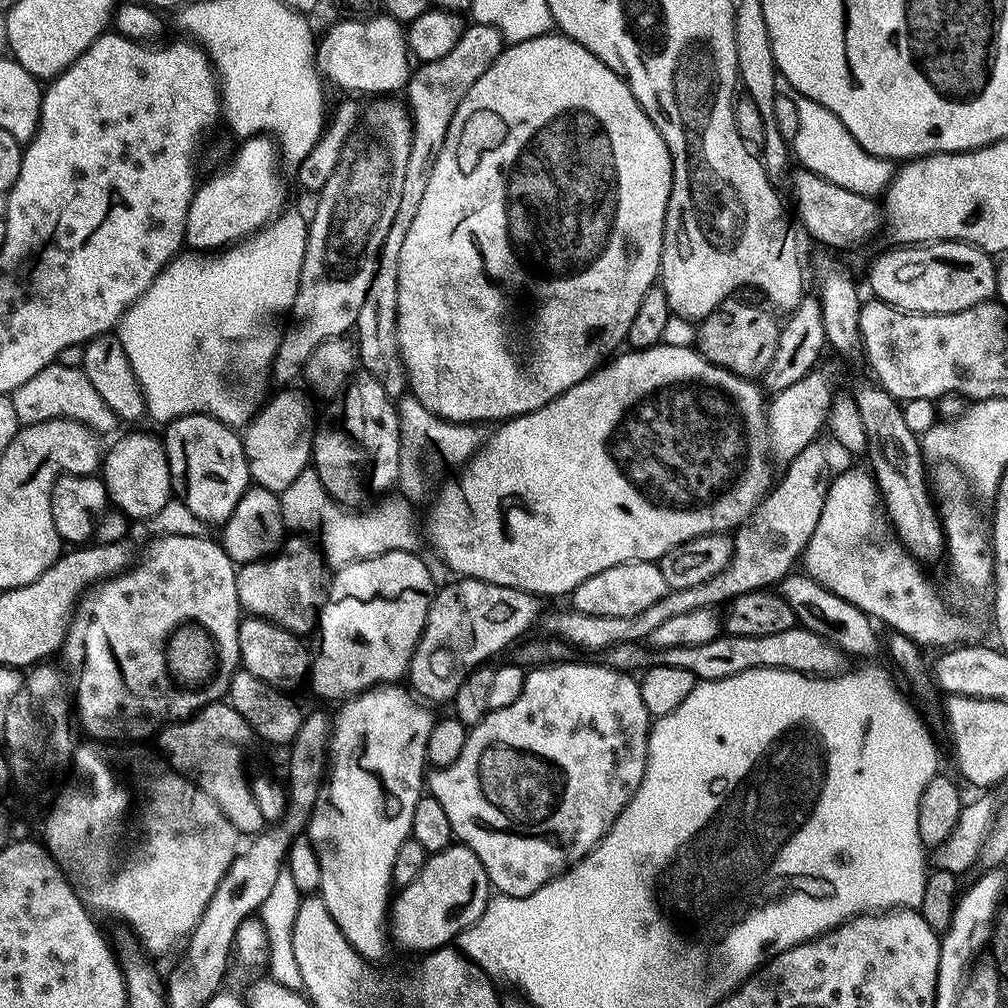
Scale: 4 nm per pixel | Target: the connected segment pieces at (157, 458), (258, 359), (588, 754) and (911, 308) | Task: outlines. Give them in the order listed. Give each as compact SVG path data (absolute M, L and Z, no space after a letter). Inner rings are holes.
M128 432L113 442L112 449L109 452L107 449L102 456L102 479L109 501L132 522L150 521L174 496L164 441L148 432Z
M288 210L256 235L219 254L197 254L188 250L160 272L118 325L126 358L130 358L130 366L144 392L144 406L149 417L167 422L190 413L202 413L237 430L247 425L261 407L264 391L270 385L272 359L282 335L280 315L291 309L298 294L307 245L305 217L303 220L298 213Z
M603 663L550 664L533 667L525 675L522 694L518 694L513 704L505 708L491 709L488 715L482 718L482 722L471 725L466 746L462 746L462 754L458 754L458 762L446 768L432 768L426 776L427 795L432 796L438 806L442 806L446 818L450 818L453 837L470 850L474 850L474 854L478 854L488 875L489 885L512 900L534 894L542 886L579 864L599 844L604 835L612 829L612 823L620 819L624 808L632 801L632 796L642 782L648 761L650 717L646 702L642 702L640 681L635 675L605 666Z
M937 240L931 244L919 246L892 246L872 264L868 272L868 284L872 287L871 295L883 304L901 308L904 312L922 314L950 314L958 310L970 310L982 302L996 296L997 265L992 264L993 257L972 244L963 244L961 240Z

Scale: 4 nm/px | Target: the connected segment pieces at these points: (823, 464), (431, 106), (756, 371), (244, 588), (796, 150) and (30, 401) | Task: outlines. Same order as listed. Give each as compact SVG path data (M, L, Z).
M817 443L804 447L787 463L782 480L765 496L755 515L741 525L733 535L731 562L710 582L687 590L670 590L658 602L634 616L596 616L567 610L554 612L543 619L542 626L566 643L590 652L607 651L614 645L641 643L662 626L668 618L688 614L693 610L719 607L744 593L763 591L777 585L791 573L791 568L803 557L806 545L814 534L814 527L821 518L822 506L828 497L832 481L830 462Z
M469 23L458 42L454 42L454 50L450 50L450 54L445 54L434 62L421 63L420 69L417 67L407 82L406 107L412 118L410 162L406 162L406 179L402 186L402 198L398 201L398 210L394 214L394 223L386 233L386 242L382 242L380 261L370 282L370 290L366 290L362 310L358 310L354 329L354 347L359 367L370 374L370 378L382 382L386 394L394 402L402 399L409 391L408 375L398 346L398 262L402 245L406 243L406 234L410 234L410 222L414 222L414 214L418 214L418 206L426 194L434 162L438 162L438 154L442 154L442 146L450 130L450 118L454 118L458 102L462 102L462 98L466 98L466 90L470 90L470 86L474 86L474 82L478 82L478 78L482 78L482 74L490 70L494 58L498 58L505 47L503 34L493 24Z
M740 298L723 300L709 316L699 321L695 347L714 366L722 366L739 376L763 377L770 358L774 358L774 350L778 350L782 327L781 321L776 321L771 316L773 313L764 308L743 304Z
M296 538L289 552L281 551L243 565L237 571L236 585L240 607L248 616L268 620L287 632L305 634L317 627L320 609L324 607L326 599L326 589L330 584L330 572L319 551L315 547L304 548L300 540L303 539Z
M802 95L795 97L798 106L798 134L790 142L794 160L801 169L820 175L826 182L852 190L855 194L879 197L887 189L894 175L894 164L880 156L871 156L842 126L842 122L826 106Z
M58 363L44 367L34 378L16 388L11 397L23 427L66 419L87 426L97 435L106 436L120 424L110 406L102 401L98 390L86 378L82 368L66 368Z

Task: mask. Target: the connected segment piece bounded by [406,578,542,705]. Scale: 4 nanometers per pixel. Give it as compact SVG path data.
M456 578L453 581L453 584L445 588L443 585L433 595L426 626L406 673L411 691L421 701L429 700L424 701L429 705L455 701L458 688L475 668L491 661L488 659L498 655L503 648L511 649L524 638L519 636L526 635L535 624L537 626L542 616L541 597L535 596L533 592L467 578Z

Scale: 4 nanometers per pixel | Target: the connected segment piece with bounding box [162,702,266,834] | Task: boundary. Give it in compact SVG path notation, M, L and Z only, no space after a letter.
M227 702L207 704L195 716L165 727L163 736L165 752L163 755L167 763L180 775L191 778L206 794L210 794L210 798L218 802L222 814L230 818L237 833L263 832L266 823L251 796L249 779L242 772L244 754L254 734L249 724L231 704Z

